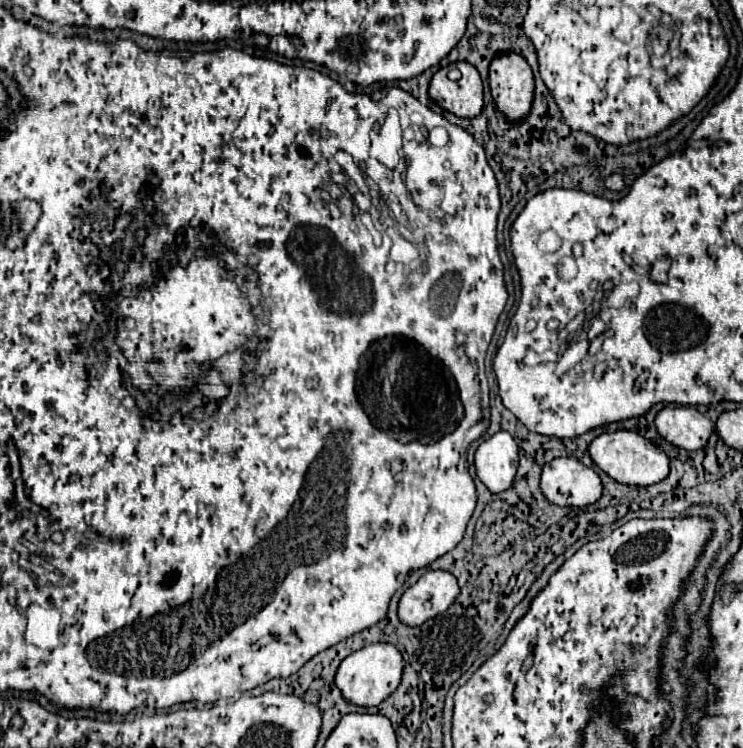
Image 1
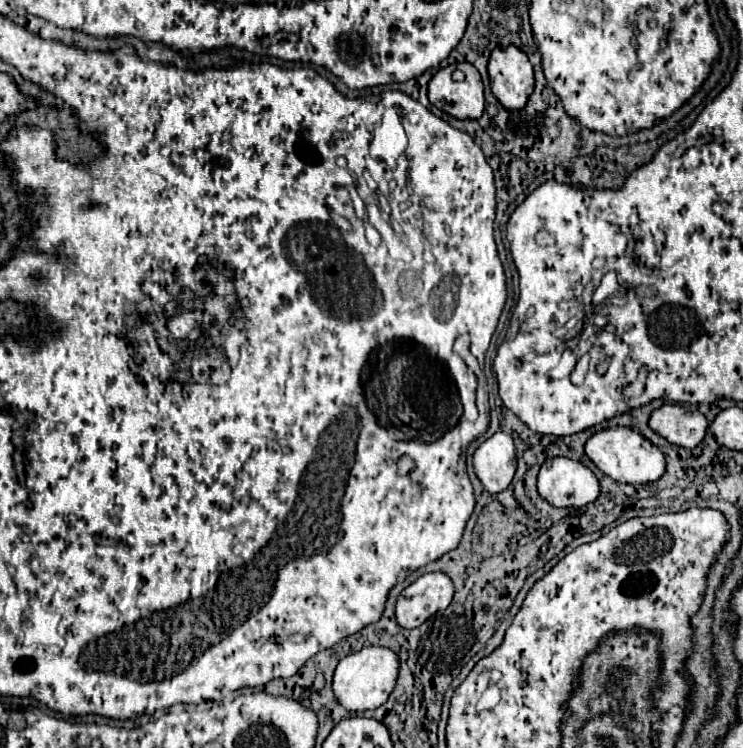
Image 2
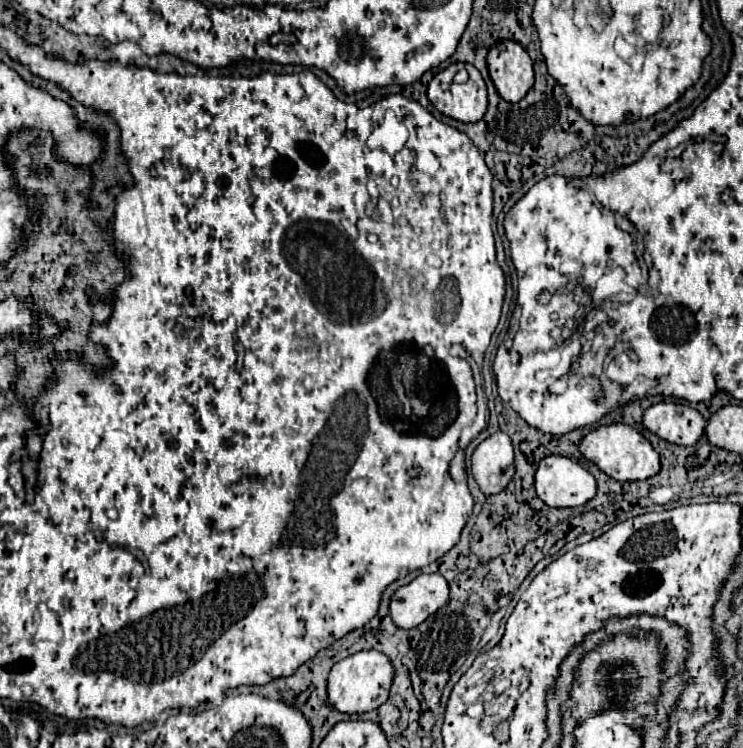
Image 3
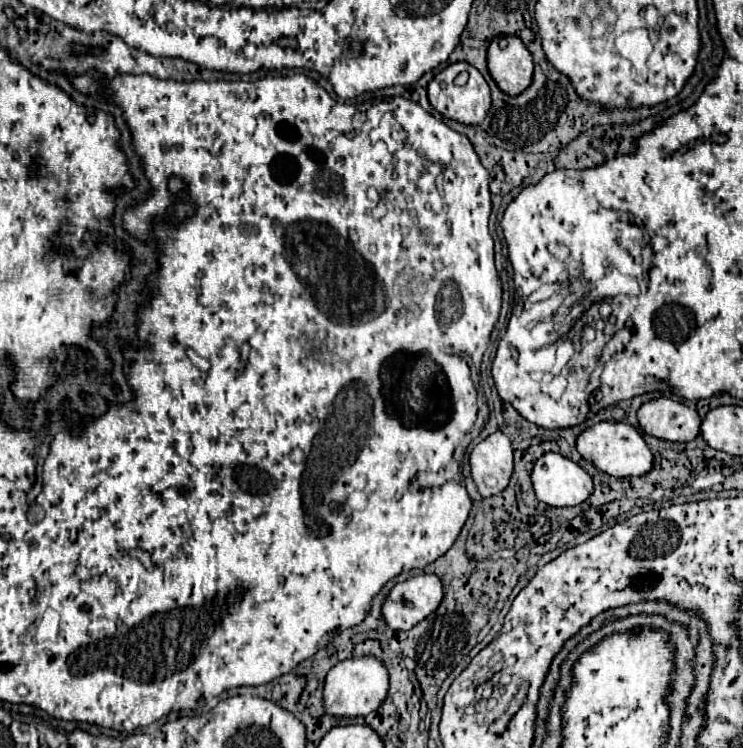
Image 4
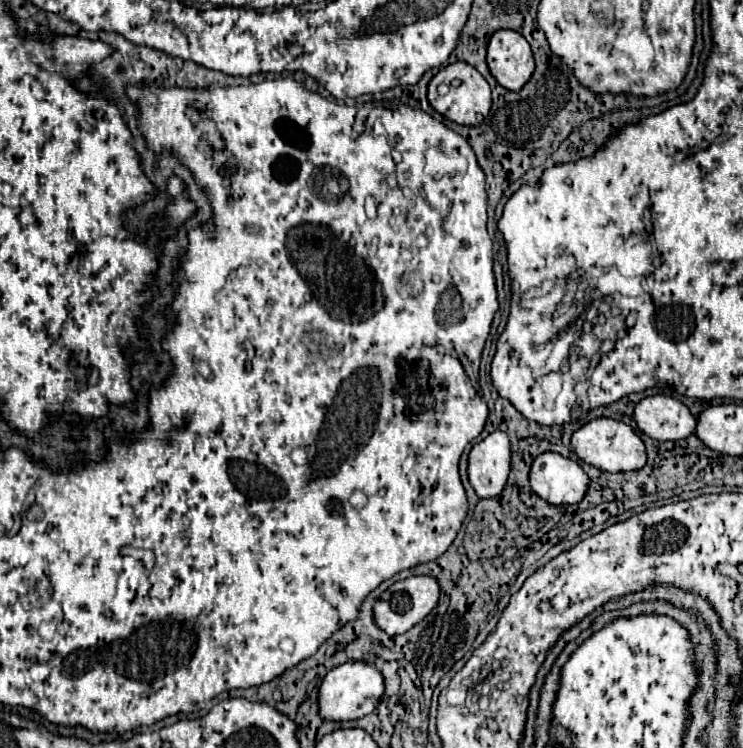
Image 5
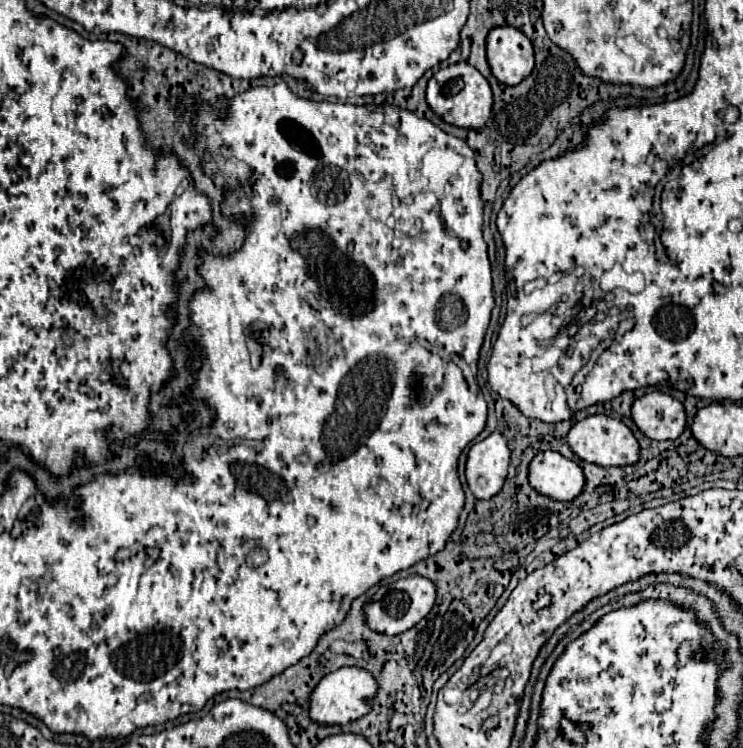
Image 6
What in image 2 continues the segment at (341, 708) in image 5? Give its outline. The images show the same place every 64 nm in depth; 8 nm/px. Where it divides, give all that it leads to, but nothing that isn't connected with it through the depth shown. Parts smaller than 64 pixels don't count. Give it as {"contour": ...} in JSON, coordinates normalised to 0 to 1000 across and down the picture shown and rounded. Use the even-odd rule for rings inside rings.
{"contour":[[[495,864],[495,866],[487,866],[485,872],[468,874],[466,880],[460,880],[455,885],[447,920],[450,920],[455,939],[463,947],[468,947],[468,949],[503,949],[522,936],[525,925],[533,917],[536,896],[538,896],[538,882],[530,869],[517,866],[517,864]]]}

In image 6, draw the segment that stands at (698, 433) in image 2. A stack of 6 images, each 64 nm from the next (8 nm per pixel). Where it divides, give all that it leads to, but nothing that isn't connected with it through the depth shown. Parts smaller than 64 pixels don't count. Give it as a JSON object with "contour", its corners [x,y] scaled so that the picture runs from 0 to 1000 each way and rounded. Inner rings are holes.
{"contour":[[[875,524],[859,532],[851,540],[851,559],[878,588],[913,586],[926,570],[918,537],[894,524]]]}

